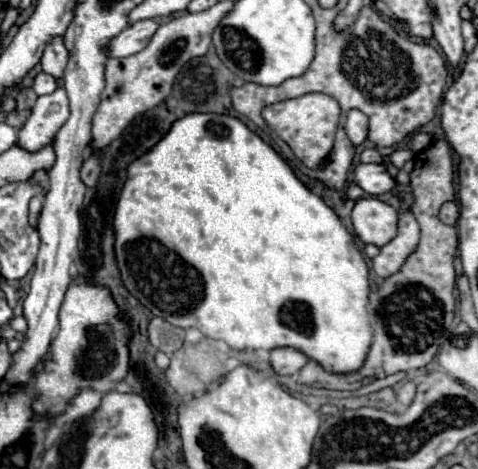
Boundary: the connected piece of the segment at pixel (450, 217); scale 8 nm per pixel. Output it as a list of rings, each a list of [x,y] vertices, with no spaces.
[[[454,201],[450,203],[444,203],[442,209],[440,209],[440,219],[446,223],[446,225],[456,225],[460,213],[458,213],[458,205]]]

